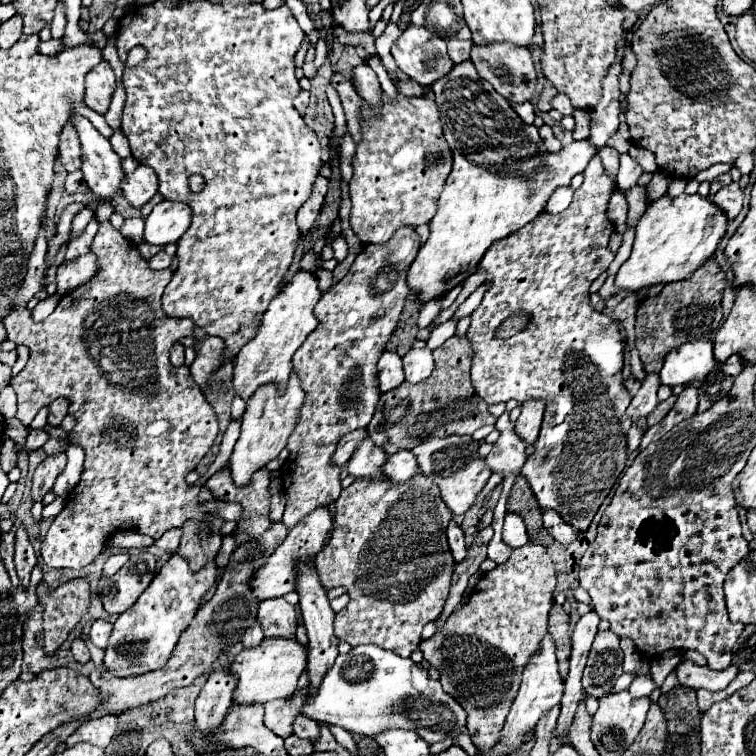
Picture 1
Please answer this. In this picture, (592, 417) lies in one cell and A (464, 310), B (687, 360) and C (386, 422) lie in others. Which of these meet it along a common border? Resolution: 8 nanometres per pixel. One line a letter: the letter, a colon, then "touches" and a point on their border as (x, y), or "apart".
A: touches (482, 297)
B: apart
C: touches (470, 376)

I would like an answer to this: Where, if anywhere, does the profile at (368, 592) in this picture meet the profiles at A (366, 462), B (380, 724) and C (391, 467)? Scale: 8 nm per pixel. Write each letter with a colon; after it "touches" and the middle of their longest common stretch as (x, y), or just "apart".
A: touches (368, 478)
B: touches (383, 648)
C: touches (399, 483)

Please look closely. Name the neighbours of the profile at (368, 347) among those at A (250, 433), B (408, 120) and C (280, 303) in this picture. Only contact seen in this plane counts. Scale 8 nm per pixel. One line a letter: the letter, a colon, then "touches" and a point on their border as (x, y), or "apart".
A: touches (301, 405)
B: touches (391, 234)
C: touches (309, 333)

